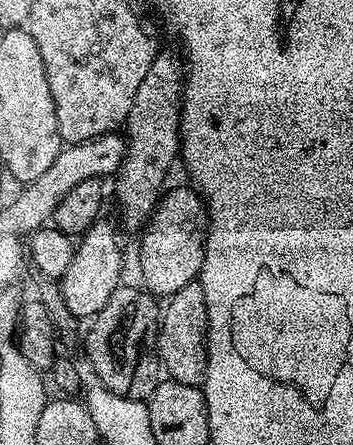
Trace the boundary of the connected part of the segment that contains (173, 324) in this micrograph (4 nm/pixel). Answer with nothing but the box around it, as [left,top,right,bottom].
[158,282,208,388]

